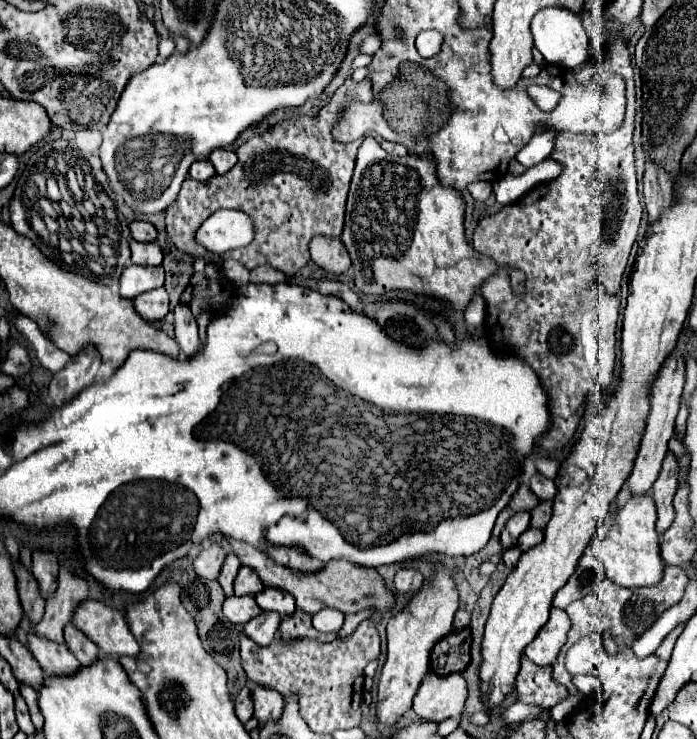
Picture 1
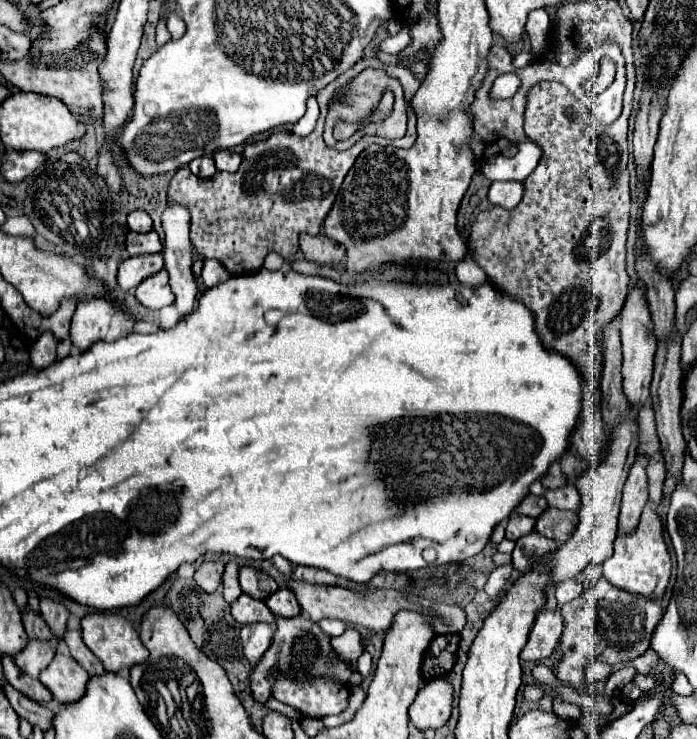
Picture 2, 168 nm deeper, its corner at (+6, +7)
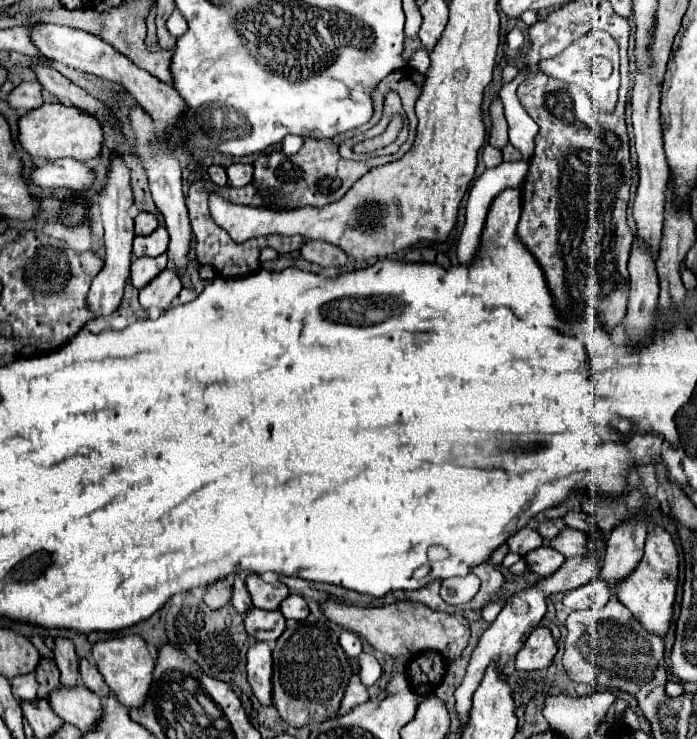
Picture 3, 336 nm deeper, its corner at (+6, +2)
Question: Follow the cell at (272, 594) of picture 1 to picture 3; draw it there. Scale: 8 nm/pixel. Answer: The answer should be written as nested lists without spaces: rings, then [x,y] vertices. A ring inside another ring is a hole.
[[[299,594],[287,596],[287,600],[283,600],[279,610],[283,612],[285,618],[293,618],[293,620],[303,620],[309,616],[309,606],[307,606],[305,598]]]

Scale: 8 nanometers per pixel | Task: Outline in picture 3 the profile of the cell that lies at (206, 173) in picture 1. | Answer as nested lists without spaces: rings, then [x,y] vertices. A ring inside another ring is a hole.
[[[213,164],[213,166],[209,166],[207,174],[209,174],[209,178],[211,178],[213,184],[217,184],[217,186],[225,186],[227,184],[227,174],[225,174],[225,168],[223,166]]]

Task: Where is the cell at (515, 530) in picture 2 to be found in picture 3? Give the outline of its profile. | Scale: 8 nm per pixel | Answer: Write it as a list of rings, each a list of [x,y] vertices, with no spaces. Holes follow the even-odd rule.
[[[523,528],[523,530],[519,530],[515,536],[511,536],[509,540],[507,540],[507,544],[509,544],[509,550],[511,552],[515,552],[515,554],[519,554],[519,556],[525,556],[525,554],[529,554],[531,550],[537,550],[537,548],[541,548],[543,546],[543,538],[533,530],[533,528]]]

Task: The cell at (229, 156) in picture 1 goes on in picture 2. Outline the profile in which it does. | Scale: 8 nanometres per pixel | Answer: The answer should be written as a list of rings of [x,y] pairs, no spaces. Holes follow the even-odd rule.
[[[219,149],[215,151],[213,155],[213,161],[215,161],[215,167],[217,171],[237,171],[239,169],[239,163],[241,163],[241,155],[233,149]]]

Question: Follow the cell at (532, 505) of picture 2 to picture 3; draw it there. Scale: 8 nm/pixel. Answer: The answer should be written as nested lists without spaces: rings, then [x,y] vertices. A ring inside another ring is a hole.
[[[545,520],[541,526],[539,526],[539,534],[545,538],[545,540],[553,540],[557,538],[557,534],[561,530],[565,530],[567,524],[563,520]]]

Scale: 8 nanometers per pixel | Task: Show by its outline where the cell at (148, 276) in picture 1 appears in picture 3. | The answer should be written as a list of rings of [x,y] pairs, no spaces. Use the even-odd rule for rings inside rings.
[[[161,254],[157,258],[137,258],[131,264],[131,284],[135,288],[143,288],[165,268],[167,268],[167,254]]]

